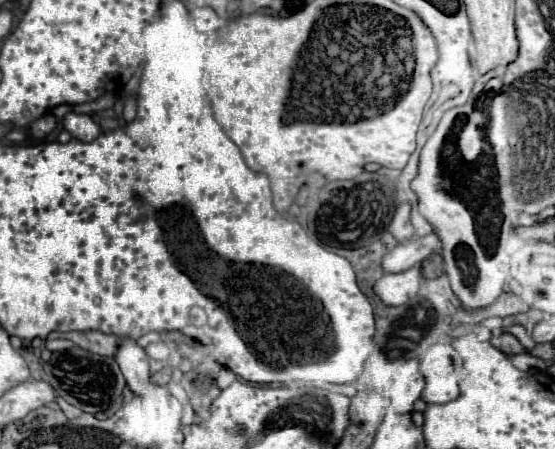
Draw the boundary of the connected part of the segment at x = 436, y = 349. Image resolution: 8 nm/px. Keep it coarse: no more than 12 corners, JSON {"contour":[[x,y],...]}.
{"contour":[[448,343],[420,357],[422,401],[458,397],[460,357]]}

